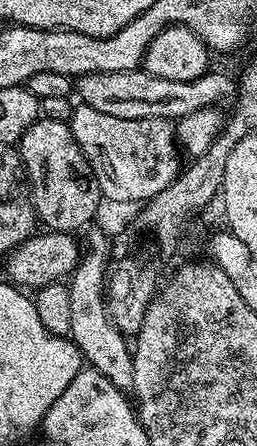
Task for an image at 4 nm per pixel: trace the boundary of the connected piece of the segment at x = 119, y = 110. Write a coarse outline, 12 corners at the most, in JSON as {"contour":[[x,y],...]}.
{"contour":[[143,70],[95,72],[80,103],[111,118],[174,122],[238,85],[210,70],[167,82]]}

